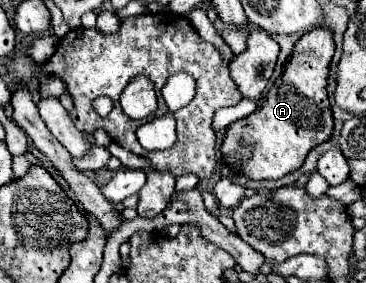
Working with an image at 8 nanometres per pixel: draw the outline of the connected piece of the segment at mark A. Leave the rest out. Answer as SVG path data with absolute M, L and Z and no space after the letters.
M328 26L306 32L294 44L282 76L274 82L262 104L226 130L220 152L236 174L248 176L252 180L282 178L298 170L314 146L330 140L334 120L326 84L332 56L334 38Z

